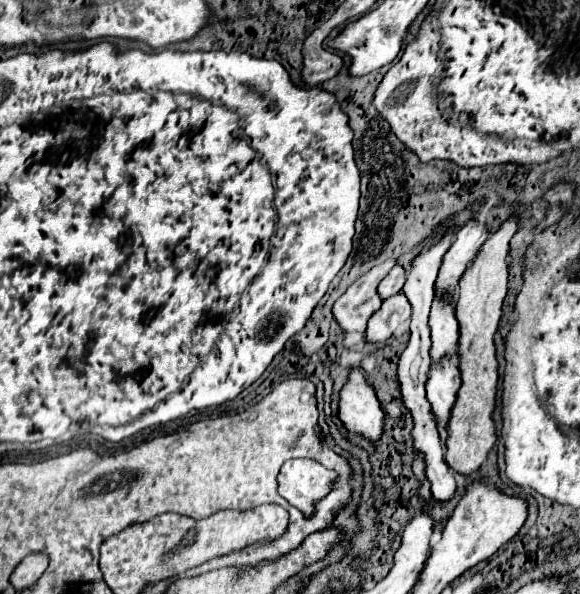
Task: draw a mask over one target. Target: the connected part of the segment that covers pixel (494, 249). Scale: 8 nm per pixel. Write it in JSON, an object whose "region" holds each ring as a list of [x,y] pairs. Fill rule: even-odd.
{"region":[[[518,218],[506,220],[498,232],[488,236],[480,254],[460,280],[460,294],[456,302],[456,318],[460,322],[458,340],[458,368],[462,374],[462,386],[452,406],[446,424],[446,464],[458,474],[470,474],[480,468],[490,448],[496,442],[496,430],[492,420],[496,384],[498,384],[498,362],[494,350],[494,334],[502,316],[502,302],[508,292],[508,242],[518,230]]]}

